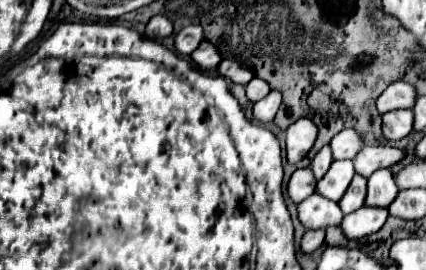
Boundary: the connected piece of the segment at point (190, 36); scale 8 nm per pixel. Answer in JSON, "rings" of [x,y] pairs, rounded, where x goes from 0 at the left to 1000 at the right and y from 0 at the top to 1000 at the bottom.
{"rings":[[[441,93],[413,130],[413,189],[427,204],[446,204],[465,181],[465,167],[479,144],[479,107],[469,93]]]}

